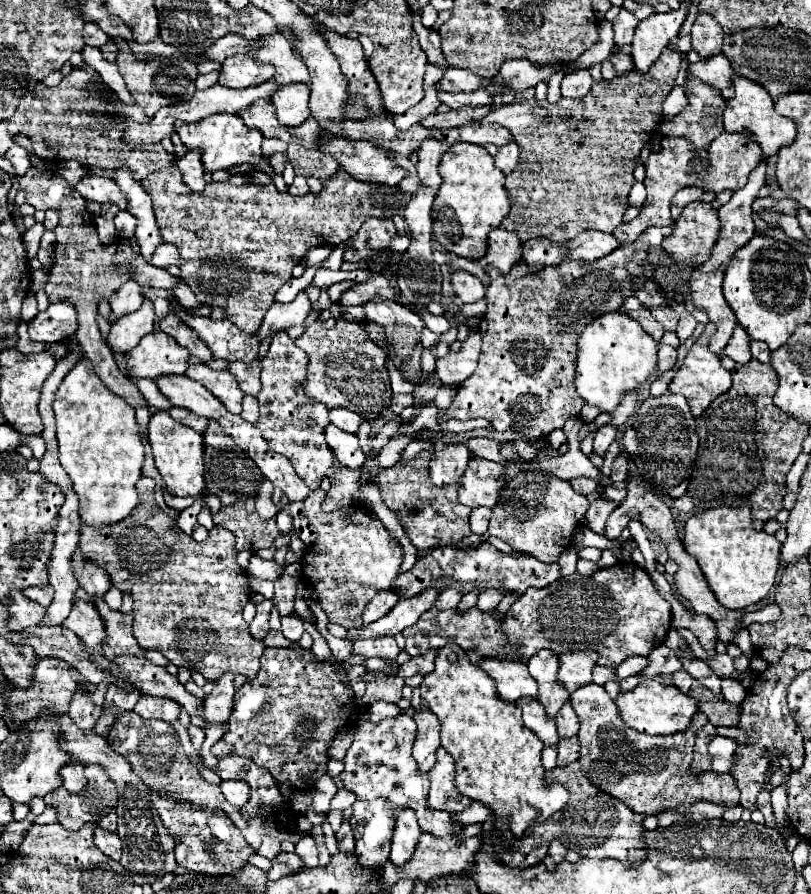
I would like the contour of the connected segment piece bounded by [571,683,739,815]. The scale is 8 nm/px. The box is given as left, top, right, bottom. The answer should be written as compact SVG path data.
M593 683L573 693L571 705L581 723L581 767L589 773L593 785L623 801L631 811L641 815L657 815L661 811L673 811L681 805L693 805L699 801L711 801L723 807L739 805L739 789L735 783L723 783L723 777L717 775L715 779L715 773L711 771L705 771L703 775L691 773L693 743L697 733L693 725L687 731L663 737L637 733L635 729L625 727L621 717L617 717L615 701L607 695L607 691Z

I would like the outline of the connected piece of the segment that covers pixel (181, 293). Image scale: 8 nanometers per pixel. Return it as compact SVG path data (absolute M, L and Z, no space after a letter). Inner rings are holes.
M177 283L173 289L171 289L171 293L173 293L173 297L183 305L183 307L201 307L201 305L197 305L197 301L195 301L195 297L191 297L191 291L187 289L187 285L185 283Z

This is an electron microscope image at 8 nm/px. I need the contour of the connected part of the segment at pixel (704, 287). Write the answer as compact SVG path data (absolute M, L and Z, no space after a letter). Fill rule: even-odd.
M707 261L699 269L695 269L689 279L693 305L705 311L709 319L717 325L717 333L711 336L709 342L709 349L717 355L723 353L727 341L731 338L733 325L737 323L733 311L729 309L729 305L725 305L725 297L721 293L723 273L725 267L711 265L711 261Z

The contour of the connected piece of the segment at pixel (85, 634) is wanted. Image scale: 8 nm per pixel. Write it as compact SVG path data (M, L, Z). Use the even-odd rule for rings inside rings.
M77 599L71 607L69 617L63 621L63 627L73 631L89 653L93 653L93 655L103 653L103 635L105 635L103 629L105 627L103 627L99 613L95 611L95 607L91 603Z

